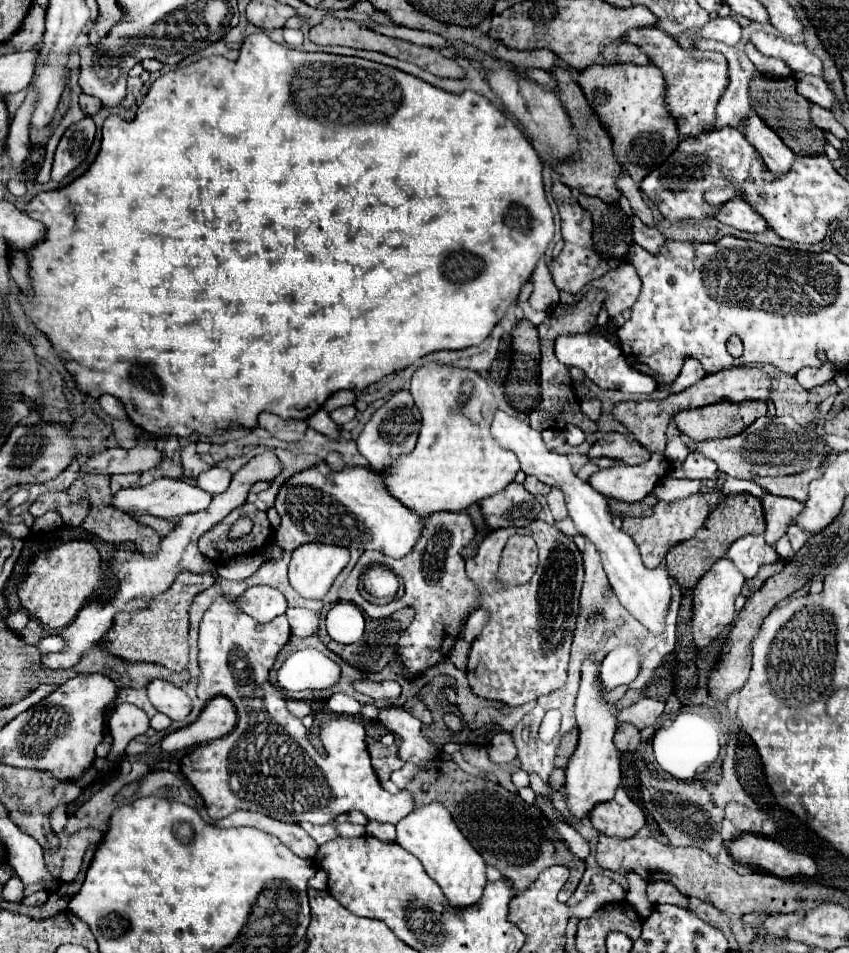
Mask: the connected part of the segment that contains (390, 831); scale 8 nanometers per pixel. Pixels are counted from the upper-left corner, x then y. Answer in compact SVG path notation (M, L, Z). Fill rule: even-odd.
M368 822L366 824L366 834L374 836L382 842L394 842L396 828L392 824L386 824L386 822Z

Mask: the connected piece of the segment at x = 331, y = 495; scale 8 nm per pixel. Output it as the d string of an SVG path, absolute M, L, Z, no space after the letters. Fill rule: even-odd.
M324 462L296 472L280 486L274 508L282 524L276 532L286 550L302 544L334 544L358 550L378 550L390 558L402 558L414 546L420 532L420 516L398 502L382 484L382 476L370 466L346 466L338 472Z

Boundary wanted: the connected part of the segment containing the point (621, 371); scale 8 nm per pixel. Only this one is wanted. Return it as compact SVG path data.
M564 334L564 336L556 338L554 350L556 350L556 358L562 364L582 368L586 372L586 376L594 384L598 384L600 388L614 388L614 390L620 390L626 394L650 394L652 390L658 388L658 382L654 378L636 372L622 356L622 350L616 344L608 342L604 336L598 336L598 334Z

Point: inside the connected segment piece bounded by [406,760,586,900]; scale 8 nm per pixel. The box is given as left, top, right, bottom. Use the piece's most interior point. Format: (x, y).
(516, 837)

